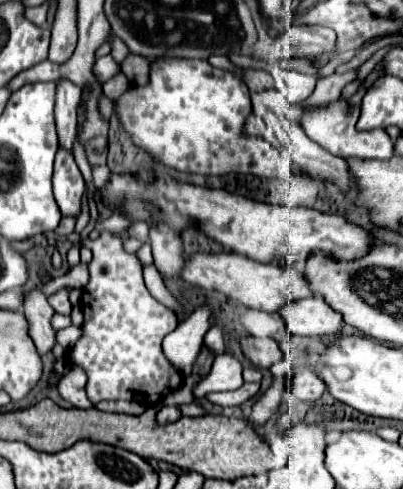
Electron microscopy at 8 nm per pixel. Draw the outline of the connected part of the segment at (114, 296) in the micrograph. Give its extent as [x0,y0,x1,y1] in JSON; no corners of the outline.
[65,231,183,405]

